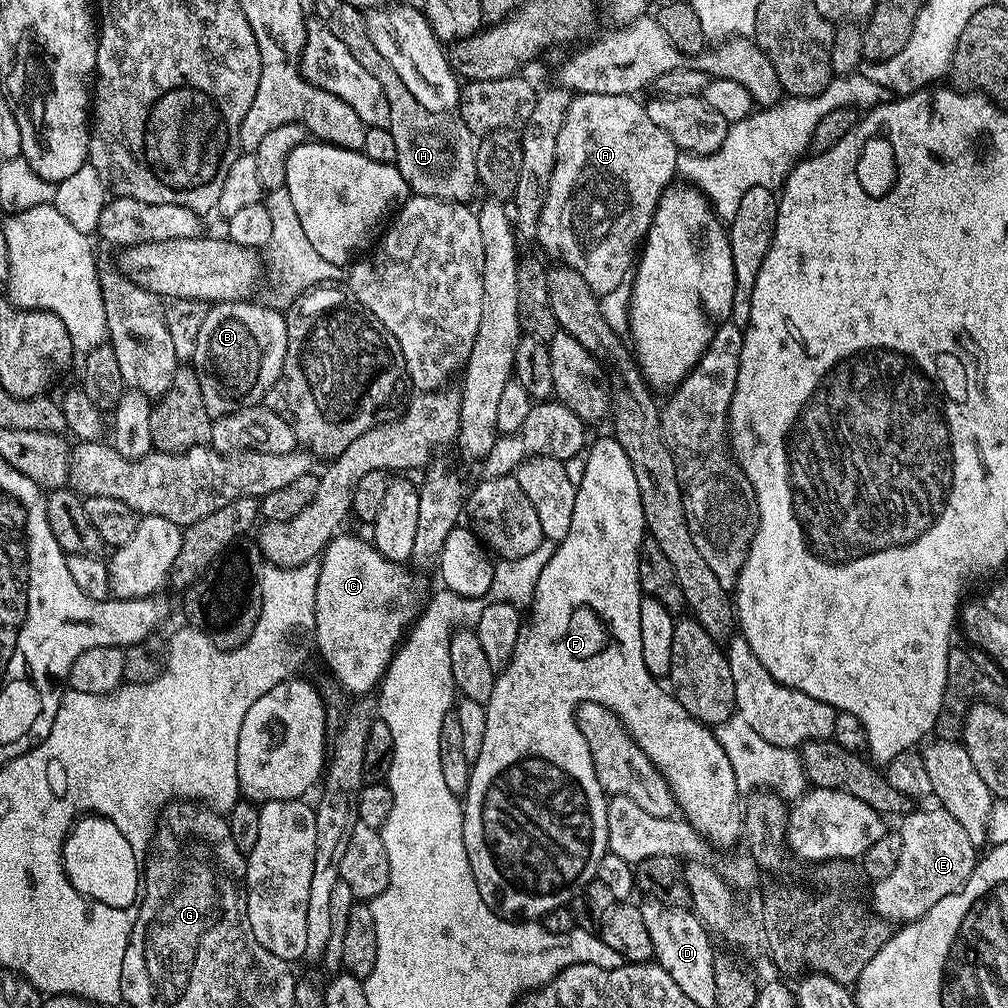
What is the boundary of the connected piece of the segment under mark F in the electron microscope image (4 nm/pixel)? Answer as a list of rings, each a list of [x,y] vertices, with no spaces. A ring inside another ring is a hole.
[[[611,435],[604,436],[601,440],[591,441],[587,449],[585,460],[585,473],[580,485],[576,486],[576,497],[574,498],[574,515],[570,518],[570,534],[557,543],[552,552],[550,562],[542,566],[542,574],[538,574],[536,589],[532,595],[530,611],[523,621],[518,634],[517,645],[514,648],[512,660],[496,677],[494,690],[490,694],[488,703],[484,705],[486,710],[486,738],[482,738],[482,751],[478,758],[471,761],[472,773],[468,783],[468,791],[462,800],[464,809],[464,845],[470,862],[470,870],[474,874],[474,882],[478,882],[478,894],[490,906],[493,912],[503,916],[505,920],[518,920],[521,922],[539,921],[545,914],[555,908],[563,908],[571,905],[572,899],[585,888],[589,882],[596,879],[598,862],[602,862],[604,856],[592,856],[588,852],[588,820],[576,820],[576,796],[556,796],[556,784],[544,784],[544,780],[516,780],[516,756],[548,756],[548,760],[556,760],[556,740],[552,736],[560,736],[560,744],[564,744],[564,736],[572,740],[576,736],[578,726],[576,725],[576,706],[589,700],[606,706],[624,724],[624,729],[632,735],[632,741],[650,758],[650,762],[664,775],[668,783],[668,789],[676,799],[677,809],[682,813],[683,819],[704,836],[712,845],[713,849],[732,848],[736,839],[742,836],[742,793],[736,788],[735,780],[731,777],[727,758],[724,750],[716,740],[716,733],[707,724],[702,724],[694,719],[687,710],[682,707],[675,696],[663,683],[657,682],[646,670],[646,662],[642,662],[642,630],[640,629],[640,602],[642,593],[640,591],[640,579],[638,578],[638,558],[640,549],[643,548],[646,539],[644,526],[644,515],[642,514],[642,498],[638,498],[638,481],[634,478],[634,469],[630,467],[630,458],[626,458],[626,450]]]

